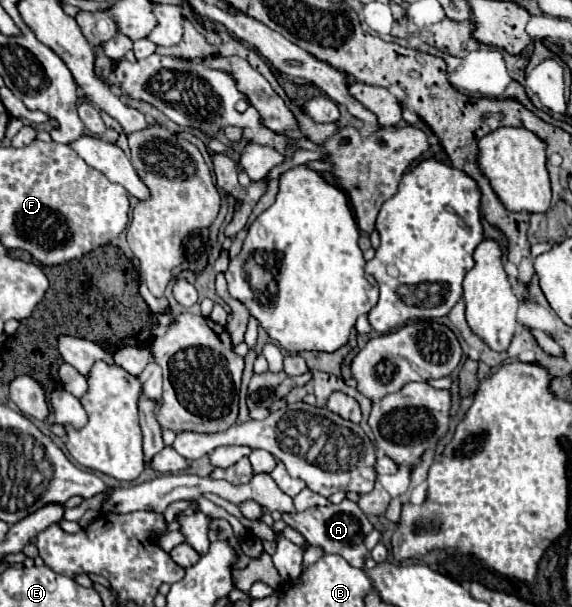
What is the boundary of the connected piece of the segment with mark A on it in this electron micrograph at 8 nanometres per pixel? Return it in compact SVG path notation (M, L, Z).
M343 499L339 505L313 507L313 509L307 509L303 513L285 513L283 521L289 527L303 533L305 539L309 541L309 545L319 545L319 547L325 549L325 553L337 553L337 555L345 557L355 567L365 567L367 549L365 549L365 543L363 543L359 531L363 529L363 535L367 535L373 527L371 527L367 515L359 509L357 503Z

